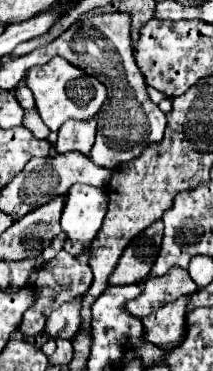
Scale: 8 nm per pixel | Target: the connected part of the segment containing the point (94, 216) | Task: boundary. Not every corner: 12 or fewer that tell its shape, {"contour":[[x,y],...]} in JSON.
{"contour":[[72,186],[62,212],[64,250],[90,248],[106,216],[106,192]]}

